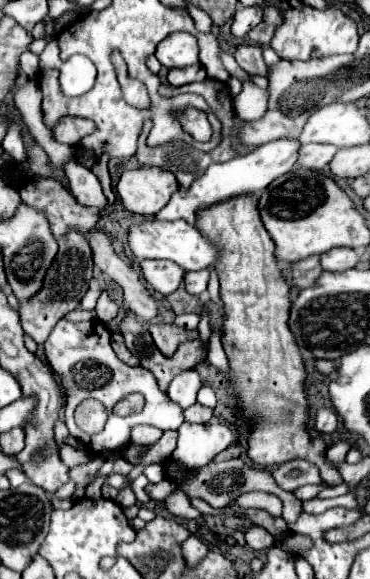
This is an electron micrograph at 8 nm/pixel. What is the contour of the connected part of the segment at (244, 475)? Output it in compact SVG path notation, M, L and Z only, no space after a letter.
M241 458L227 460L227 462L209 462L207 466L203 466L203 468L197 470L197 476L193 476L193 480L189 480L189 484L181 484L181 490L185 490L185 494L189 498L201 498L201 500L205 500L213 508L223 508L231 500L239 498L245 492L261 490L261 492L269 492L269 494L279 496L284 503L282 517L287 523L293 523L293 520L297 520L299 512L302 512L302 502L296 498L293 492L281 490L275 484L275 480L269 474L269 470L257 468L257 466L251 466L251 464L245 464Z

